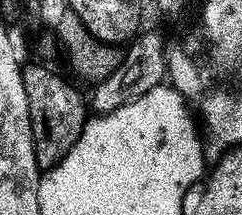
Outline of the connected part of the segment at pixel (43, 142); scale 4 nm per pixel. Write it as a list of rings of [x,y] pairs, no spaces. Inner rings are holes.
[[[26,65],[21,71],[23,88],[29,101],[29,118],[33,122],[33,143],[37,169],[44,172],[59,165],[71,152],[75,140],[83,132],[87,121],[87,98],[81,95],[65,78],[60,78],[45,66]]]

